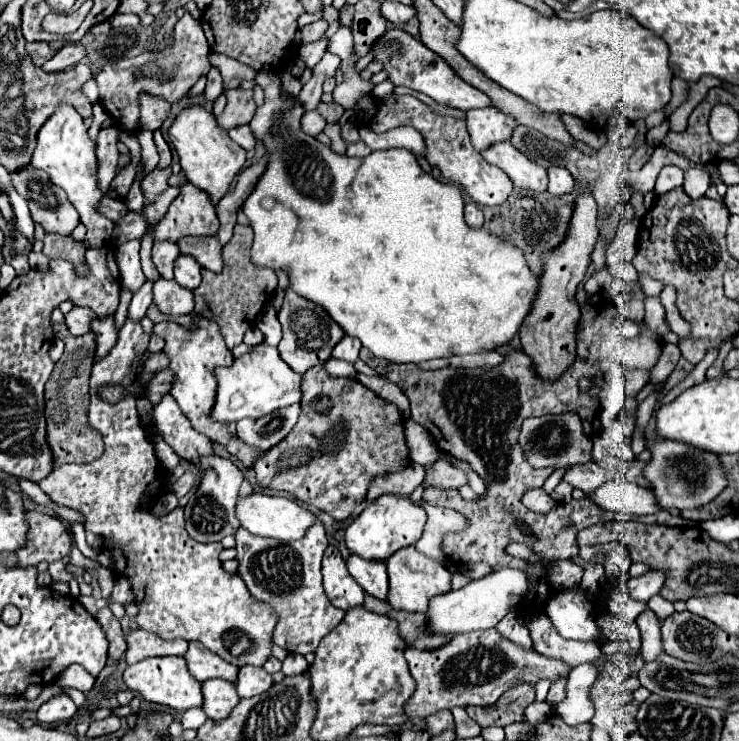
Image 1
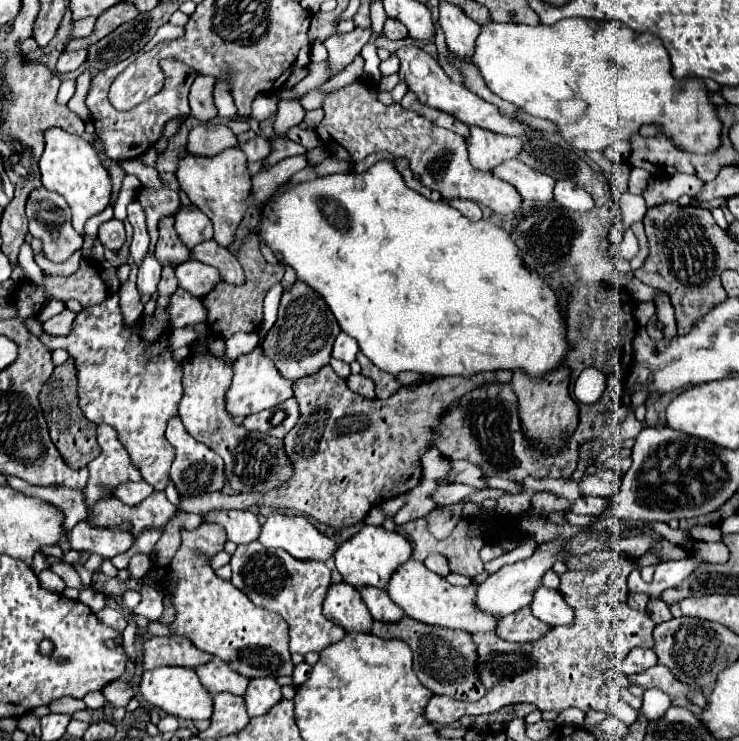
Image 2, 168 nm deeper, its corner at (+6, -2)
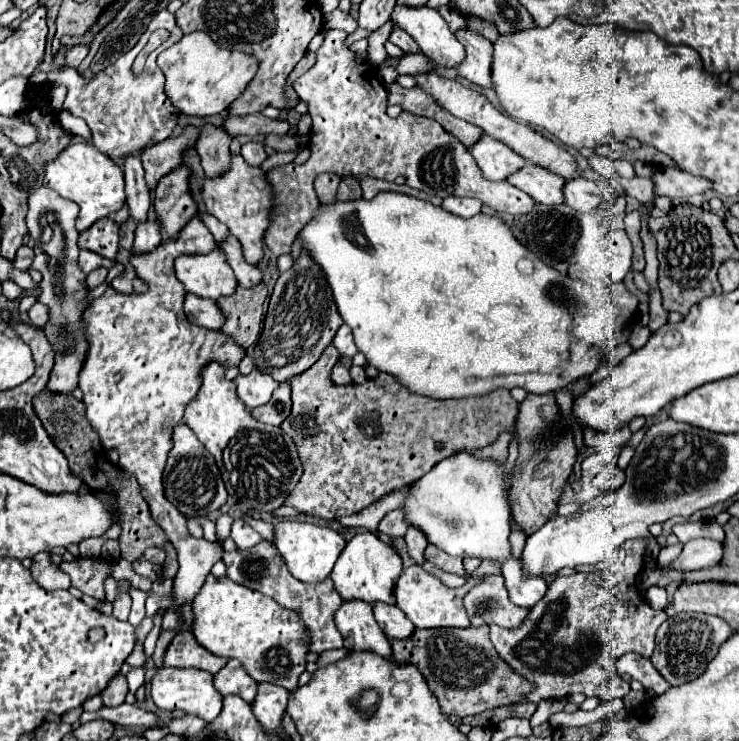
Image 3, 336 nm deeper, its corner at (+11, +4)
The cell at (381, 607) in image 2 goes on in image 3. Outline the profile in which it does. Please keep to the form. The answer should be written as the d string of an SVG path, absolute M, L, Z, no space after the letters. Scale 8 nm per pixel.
M376 603L374 607L374 617L380 625L380 629L386 633L388 639L408 639L414 633L414 625L412 621L408 621L408 617L404 615L402 609L394 607L394 605L386 605L386 603Z

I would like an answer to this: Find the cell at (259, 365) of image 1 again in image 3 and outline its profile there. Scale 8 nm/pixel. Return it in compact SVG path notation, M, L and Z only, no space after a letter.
M254 369L250 375L238 375L234 383L238 387L238 397L248 405L248 409L266 405L272 397L272 391L278 387L270 375L264 375L258 369Z

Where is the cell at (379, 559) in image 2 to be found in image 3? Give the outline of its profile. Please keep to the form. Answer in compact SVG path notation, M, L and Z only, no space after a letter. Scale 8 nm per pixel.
M358 533L344 547L340 559L336 561L336 565L332 569L330 579L344 601L358 599L358 601L366 601L370 605L374 605L378 601L396 605L396 599L392 597L392 589L400 577L400 571L402 571L402 561L394 547L380 541L374 533Z

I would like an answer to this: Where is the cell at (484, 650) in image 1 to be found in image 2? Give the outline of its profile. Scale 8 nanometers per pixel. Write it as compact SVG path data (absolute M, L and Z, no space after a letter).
M619 557L619 565L603 563L599 567L583 569L583 571L567 571L561 575L559 591L563 593L565 601L575 611L575 621L569 627L553 627L543 639L535 643L507 643L495 633L473 633L473 643L477 645L477 677L485 683L487 693L475 701L455 701L447 695L431 695L425 707L425 719L429 723L451 725L463 715L487 715L505 705L513 703L533 703L541 711L563 711L567 707L577 707L581 711L605 711L611 697L617 697L619 677L623 677L621 663L633 647L653 647L651 631L655 623L651 621L649 613L633 611L627 607L627 575L631 573L633 563Z

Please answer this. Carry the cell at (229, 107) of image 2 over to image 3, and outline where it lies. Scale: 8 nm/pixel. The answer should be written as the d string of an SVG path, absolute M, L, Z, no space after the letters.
M186 33L176 45L158 55L158 65L166 75L166 95L174 101L178 113L190 117L210 117L224 113L236 101L256 75L258 61L242 51L218 47L206 33Z

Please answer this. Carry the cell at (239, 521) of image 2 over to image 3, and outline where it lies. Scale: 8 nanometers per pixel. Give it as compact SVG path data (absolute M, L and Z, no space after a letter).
M242 519L234 521L230 537L234 539L234 543L236 543L236 547L238 547L240 551L248 551L248 549L256 547L256 545L262 541L260 533L256 533L256 531L254 531L246 521L242 521Z

